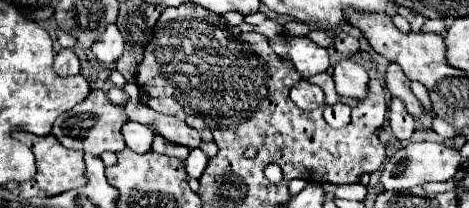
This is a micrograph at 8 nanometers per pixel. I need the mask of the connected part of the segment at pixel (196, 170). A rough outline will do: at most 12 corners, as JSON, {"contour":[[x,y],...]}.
{"contour":[[192,149],[184,161],[188,177],[200,179],[208,157]]}

